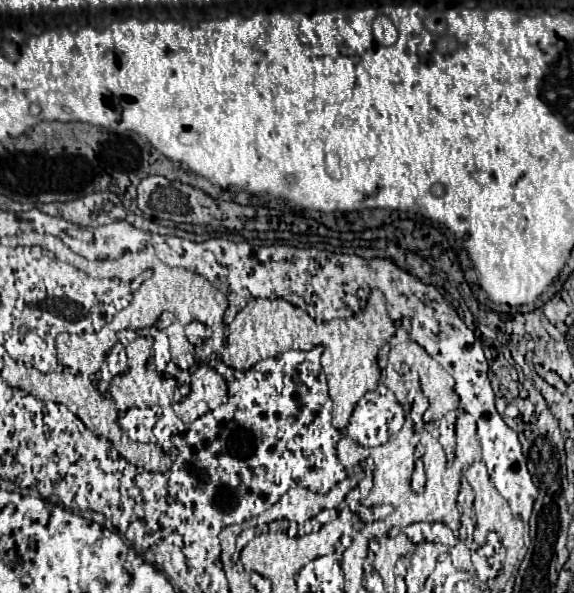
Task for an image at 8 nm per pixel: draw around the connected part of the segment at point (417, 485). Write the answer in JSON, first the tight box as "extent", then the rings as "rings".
{"extent":[410,442,426,494],"rings":[[[419,442],[414,453],[414,471],[410,477],[410,491],[416,494],[422,493],[426,486],[426,476],[423,463],[424,453],[425,447]]]}

